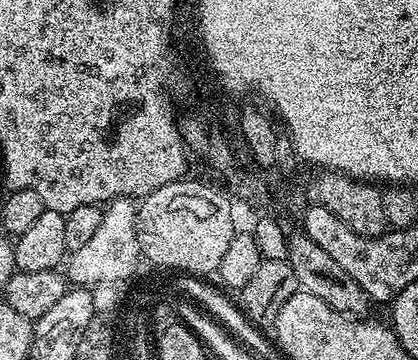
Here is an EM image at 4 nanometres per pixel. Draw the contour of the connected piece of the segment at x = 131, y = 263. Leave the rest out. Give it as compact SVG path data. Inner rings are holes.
M116 197L104 206L101 222L95 236L84 247L72 250L63 265L63 273L68 284L73 287L110 287L123 277L138 272L137 261L142 260L137 238L138 202L131 197Z

